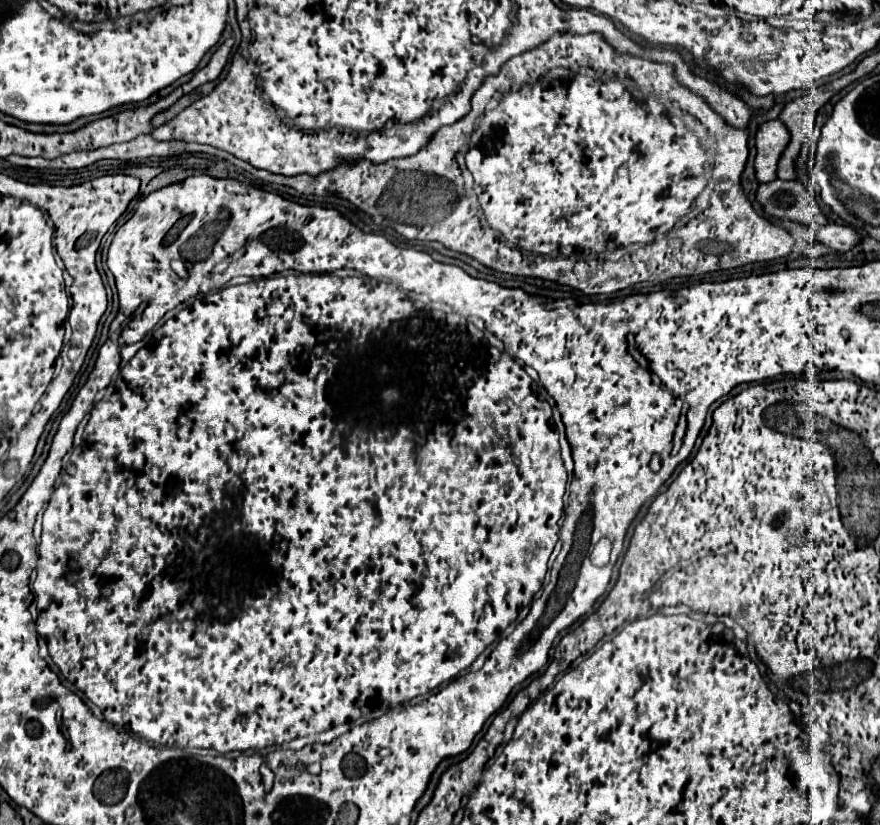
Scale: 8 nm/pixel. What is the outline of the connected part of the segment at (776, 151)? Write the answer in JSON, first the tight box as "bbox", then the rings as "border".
{"bbox":[756,121,790,183],"border":[[[768,121],[760,125],[756,133],[756,177],[760,183],[768,183],[776,179],[776,169],[780,155],[790,143],[790,133],[788,127],[782,121]]]}

